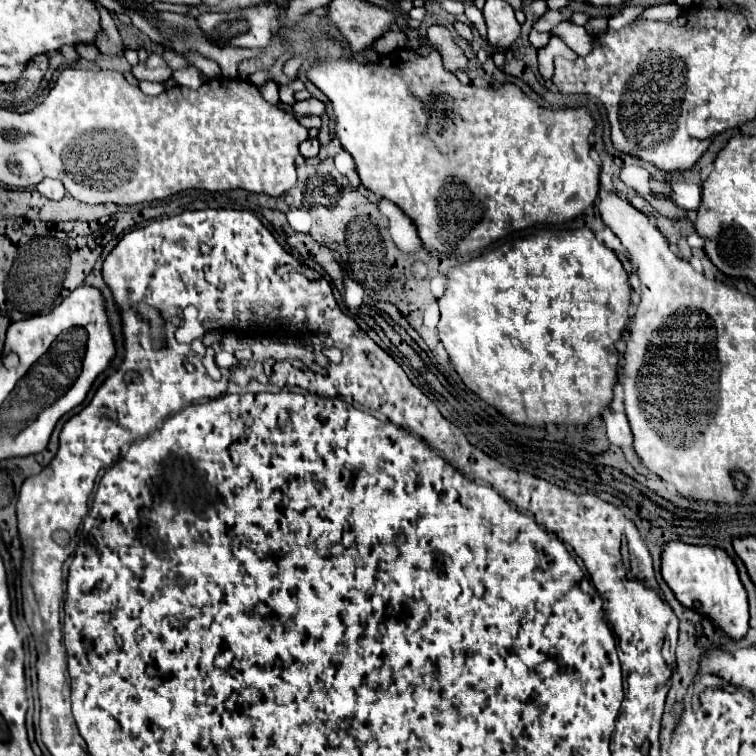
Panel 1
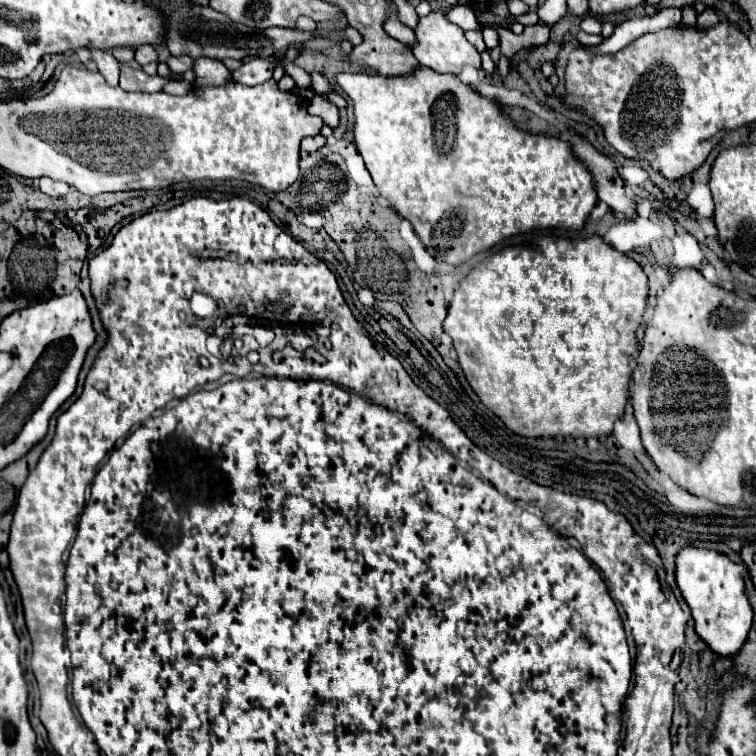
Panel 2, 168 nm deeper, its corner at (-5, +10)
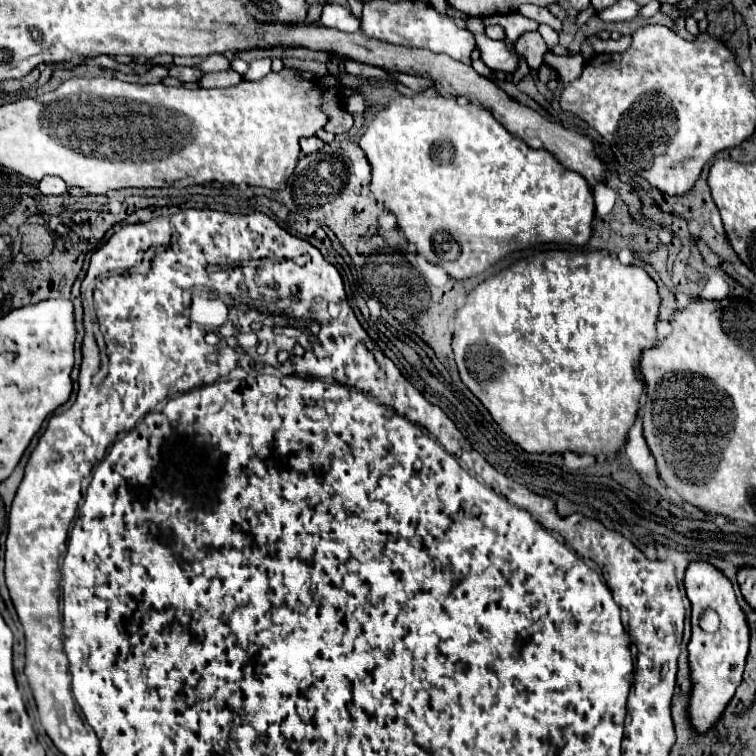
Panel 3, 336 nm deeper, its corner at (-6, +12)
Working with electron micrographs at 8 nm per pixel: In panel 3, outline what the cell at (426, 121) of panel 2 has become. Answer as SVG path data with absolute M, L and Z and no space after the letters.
M425 90L415 100L409 96L399 96L391 100L367 126L365 134L359 140L359 146L363 148L371 168L373 168L373 180L371 180L371 192L375 194L377 202L381 202L391 214L397 218L397 228L405 234L405 238L415 246L417 254L425 256L427 262L441 266L451 278L465 280L471 276L479 276L485 270L489 270L493 264L497 264L501 258L505 258L511 252L533 248L535 244L573 244L573 246L585 246L591 236L591 222L595 216L595 202L591 194L589 182L579 176L577 172L571 172L559 164L551 152L547 150L533 150L517 136L511 136L485 108L479 108L477 104L457 104L457 100L449 100L437 94L437 90Z

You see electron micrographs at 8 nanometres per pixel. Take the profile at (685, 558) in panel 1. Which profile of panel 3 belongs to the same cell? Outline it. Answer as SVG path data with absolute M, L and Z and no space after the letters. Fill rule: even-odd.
M691 562L687 572L685 572L685 590L687 590L687 598L691 602L691 628L693 628L691 640L687 644L689 668L691 668L691 686L693 686L691 688L691 696L689 696L689 704L687 704L687 716L689 716L689 722L695 728L695 732L703 734L703 732L709 732L713 724L719 722L719 718L723 716L727 704L735 696L737 686L741 684L745 658L747 658L747 650L749 650L749 628L747 628L747 622L745 622L745 614L743 614L743 610L737 604L737 598L735 598L731 582L715 566L711 566L707 562ZM705 608L713 608L719 614L719 618L721 618L721 626L719 626L717 632L701 630L699 614Z

